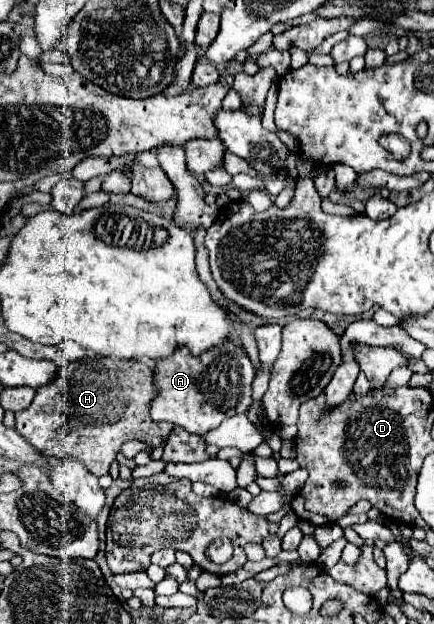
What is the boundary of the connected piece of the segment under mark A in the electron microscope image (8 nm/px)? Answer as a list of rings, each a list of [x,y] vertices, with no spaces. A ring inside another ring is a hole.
[[[221,344],[211,352],[195,358],[187,348],[177,348],[175,356],[159,360],[155,380],[159,396],[151,402],[151,418],[155,422],[171,422],[183,426],[191,434],[207,434],[229,416],[247,412],[251,406],[251,384],[255,368],[237,344]]]

